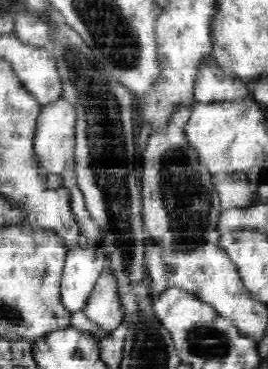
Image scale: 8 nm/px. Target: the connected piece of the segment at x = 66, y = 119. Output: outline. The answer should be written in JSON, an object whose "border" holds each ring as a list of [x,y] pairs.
{"border":[[[57,100],[52,104],[43,105],[38,112],[32,145],[38,164],[45,172],[45,168],[51,168],[51,175],[58,176],[60,183],[68,192],[68,201],[71,214],[81,229],[82,238],[95,238],[100,242],[100,234],[91,220],[89,213],[84,209],[84,198],[82,192],[77,188],[75,172],[73,167],[73,135],[76,127],[76,114],[71,104],[65,100]]]}

